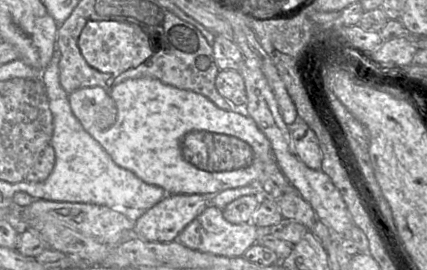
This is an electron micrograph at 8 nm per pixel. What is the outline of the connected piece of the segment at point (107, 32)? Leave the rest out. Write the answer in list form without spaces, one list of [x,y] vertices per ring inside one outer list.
[[[115,20],[88,21],[79,35],[78,47],[91,67],[112,75],[136,68],[158,52],[154,35],[147,36],[144,30],[134,23]]]

